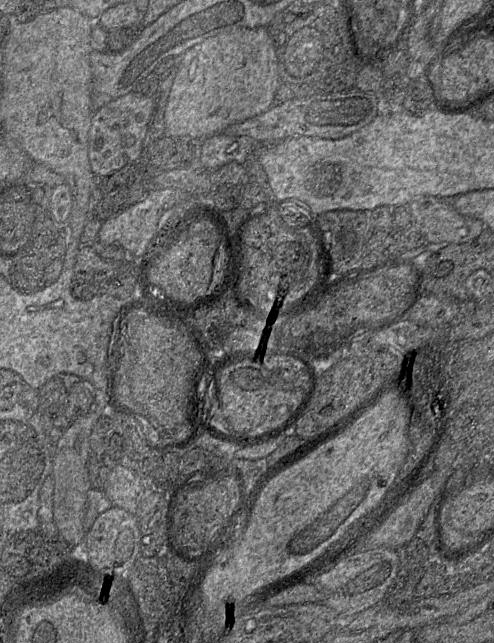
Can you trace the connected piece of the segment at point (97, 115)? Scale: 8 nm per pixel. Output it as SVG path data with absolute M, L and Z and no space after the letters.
M132 91L95 111L89 130L88 154L92 172L97 179L105 179L126 165L138 162L153 109L153 97Z

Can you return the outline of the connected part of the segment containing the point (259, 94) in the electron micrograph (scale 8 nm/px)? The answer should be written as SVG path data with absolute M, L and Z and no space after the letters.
M267 27L236 29L205 39L177 59L177 74L164 113L165 134L202 141L232 124L260 115L274 105L280 86L279 64Z

